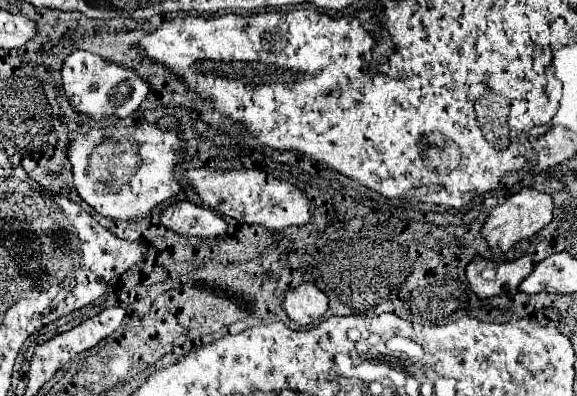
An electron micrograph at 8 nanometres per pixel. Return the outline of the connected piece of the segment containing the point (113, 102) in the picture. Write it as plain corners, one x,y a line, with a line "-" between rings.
77,50
71,56
67,56
61,74
65,94
73,110
87,114
95,120
101,120
103,116
117,116
117,118
131,116
139,108
139,104
147,98
151,88
149,80
141,78
135,70
109,62
87,50

